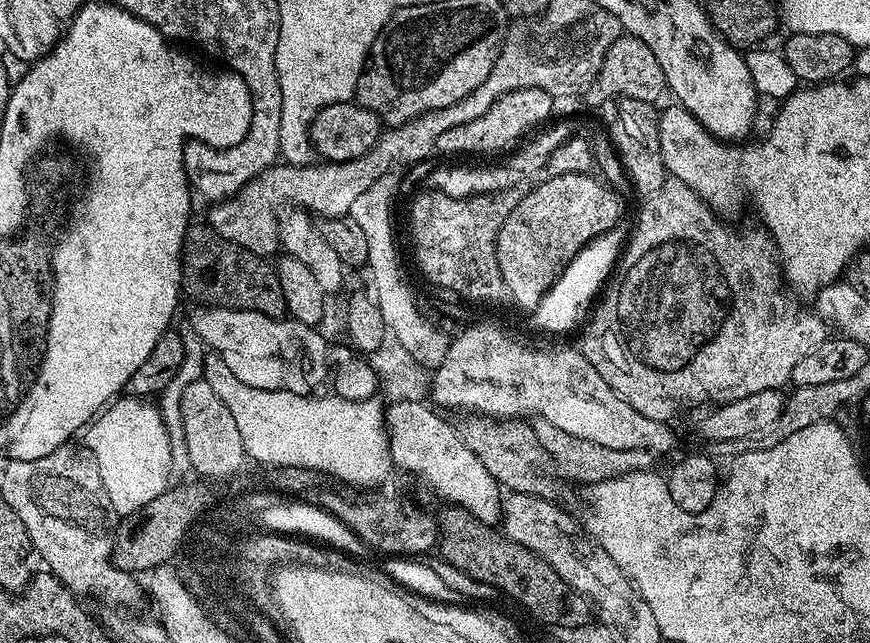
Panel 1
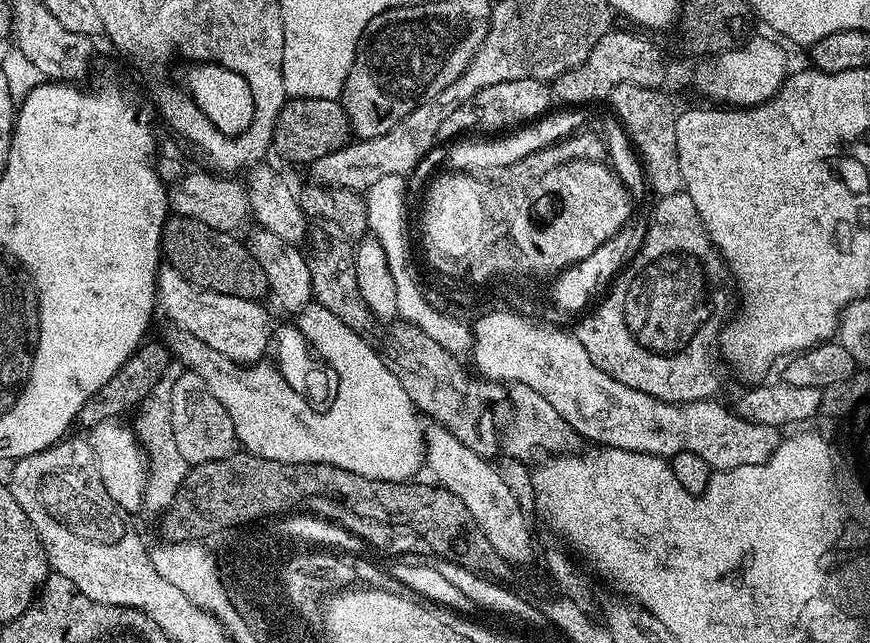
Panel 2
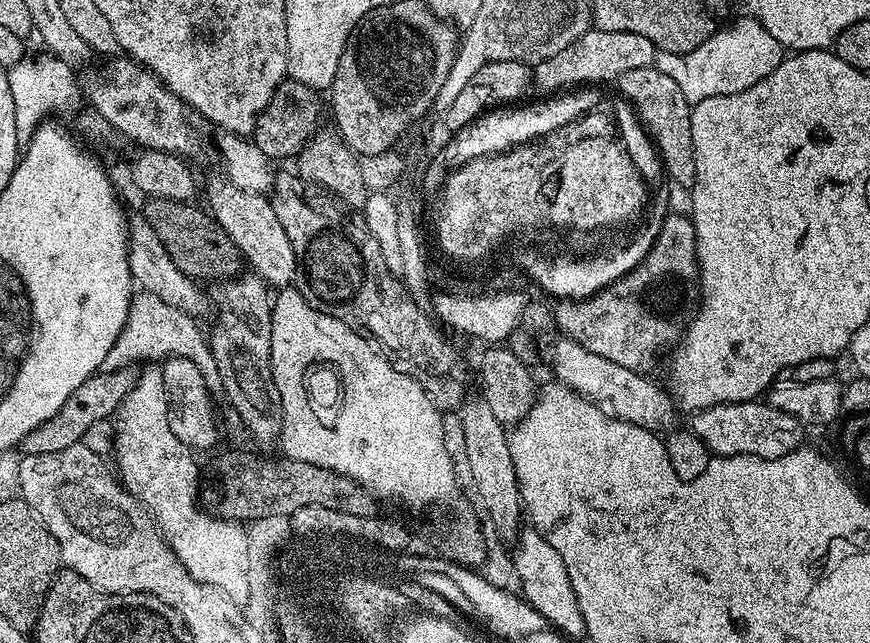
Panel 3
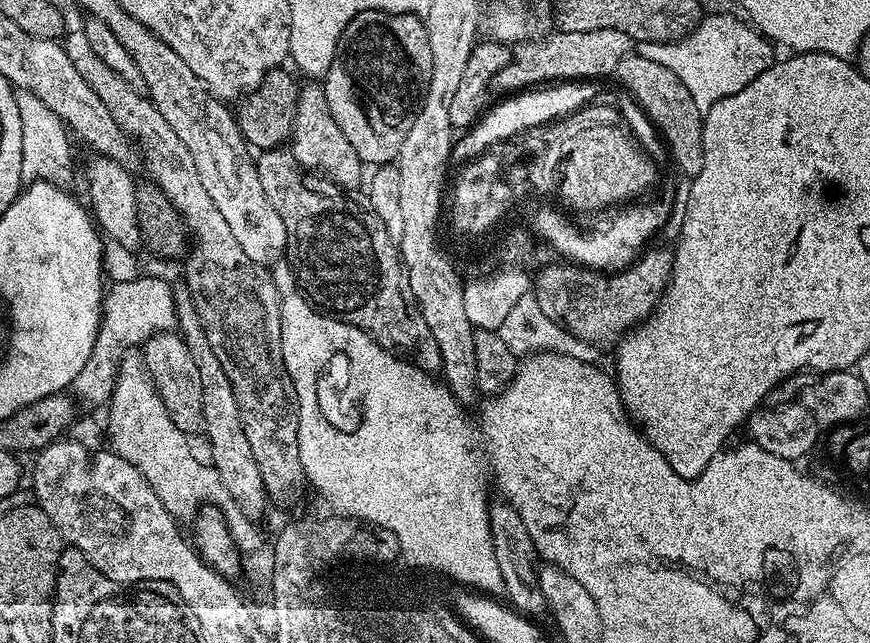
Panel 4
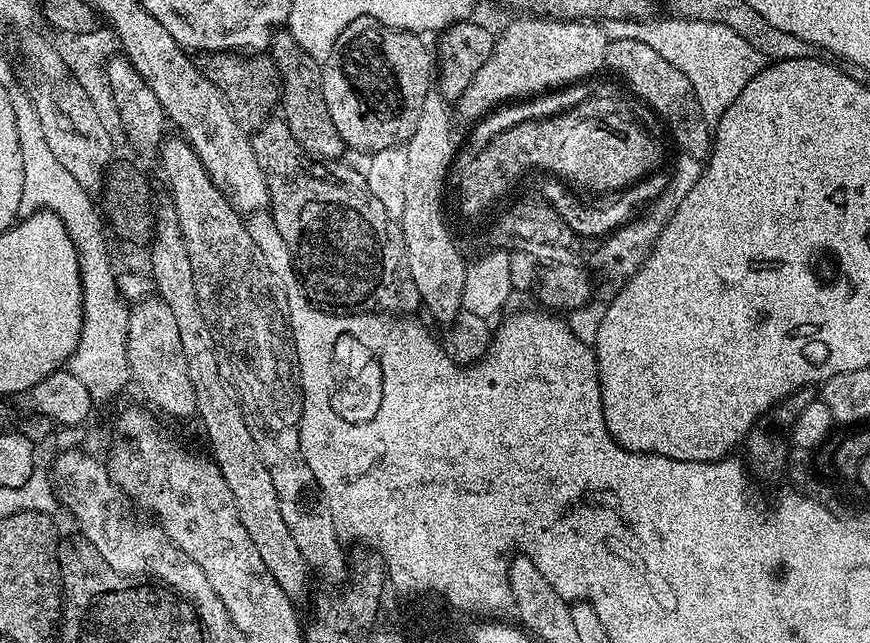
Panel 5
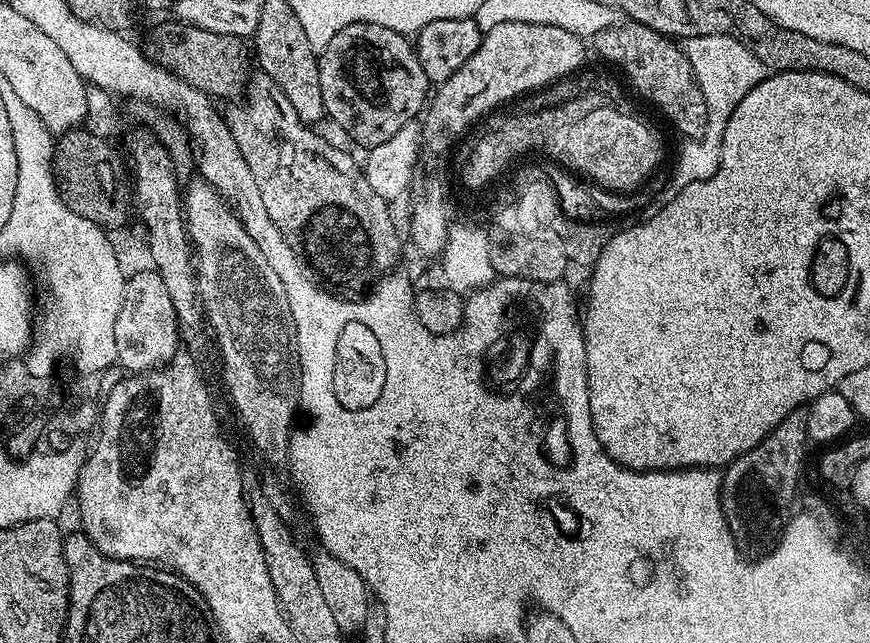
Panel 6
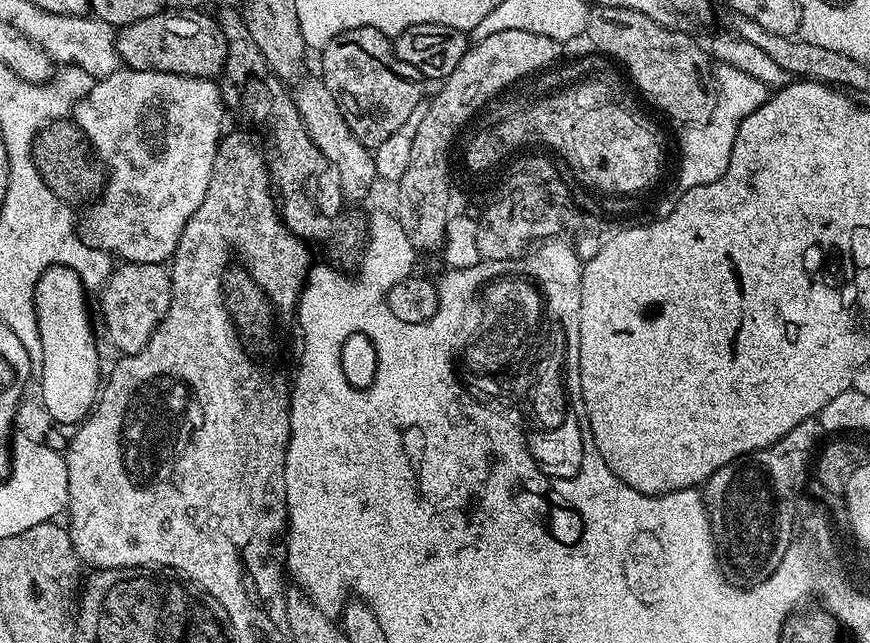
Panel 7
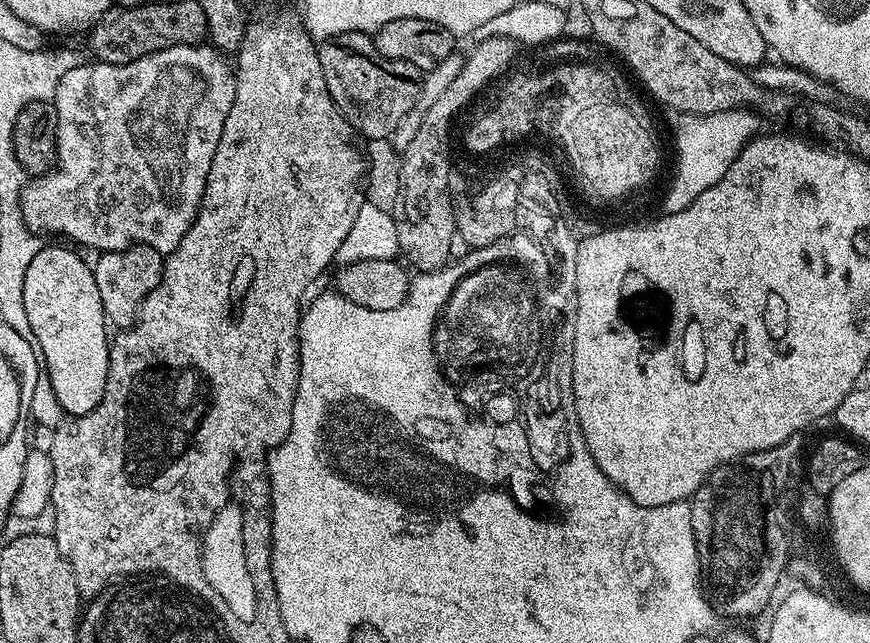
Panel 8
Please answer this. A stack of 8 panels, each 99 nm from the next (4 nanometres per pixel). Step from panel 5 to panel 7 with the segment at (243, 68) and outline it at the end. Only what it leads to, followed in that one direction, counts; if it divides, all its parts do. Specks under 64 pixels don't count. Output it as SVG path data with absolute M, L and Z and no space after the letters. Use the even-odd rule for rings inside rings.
M162 10L142 22L130 22L116 32L117 54L125 68L177 72L183 76L206 76L216 78L224 71L226 62L226 38L220 29L219 19L203 16L200 10Z

